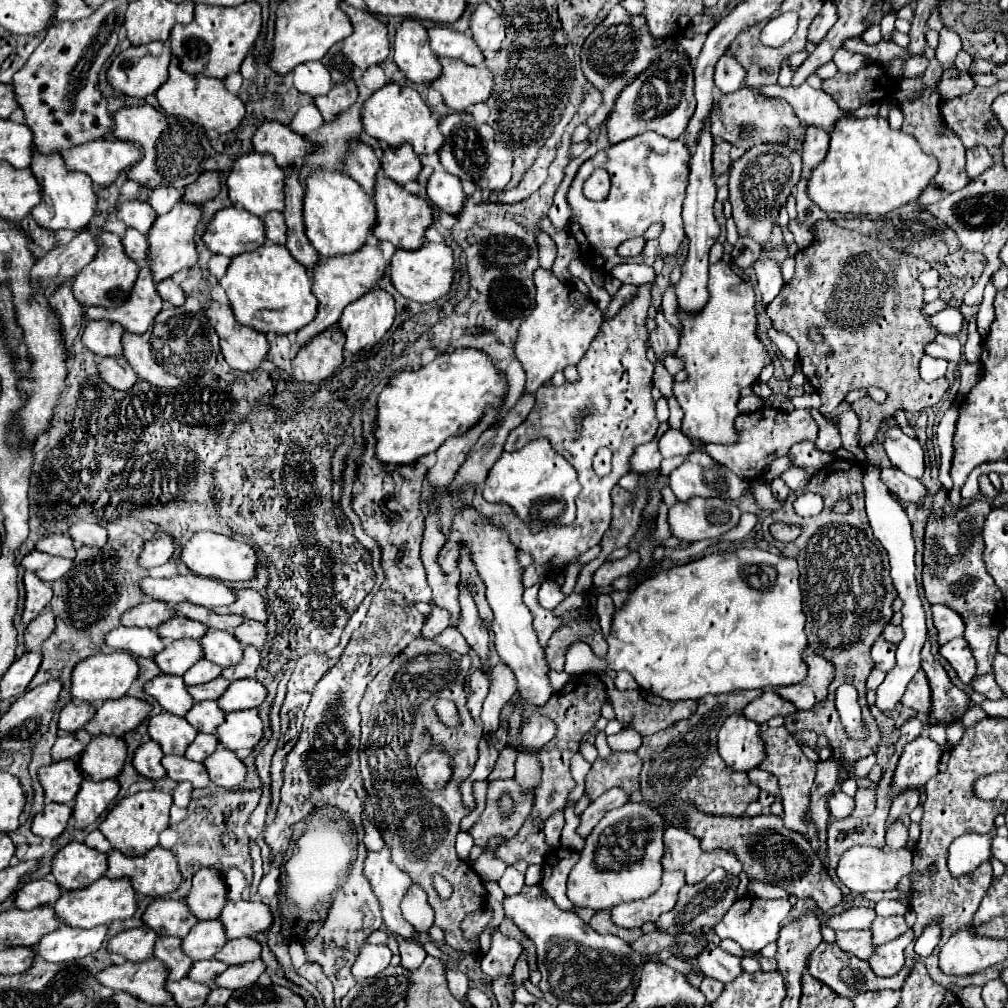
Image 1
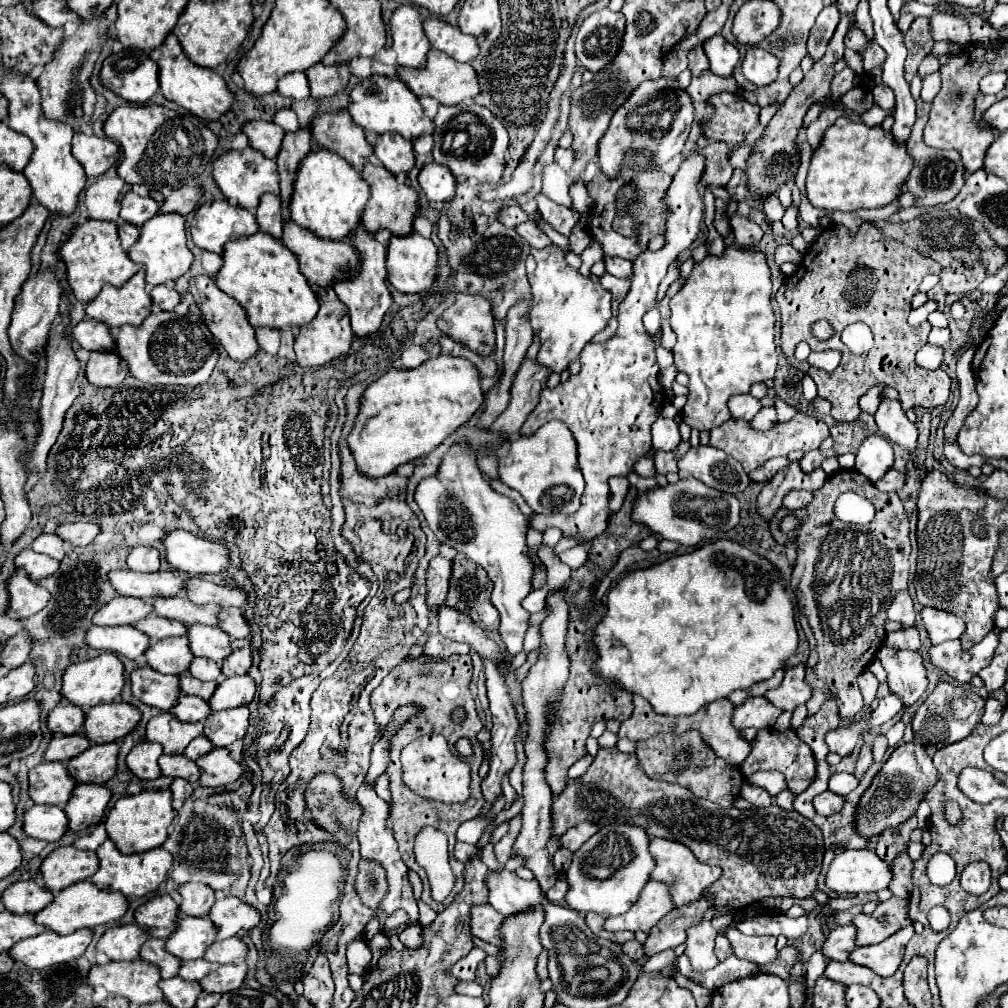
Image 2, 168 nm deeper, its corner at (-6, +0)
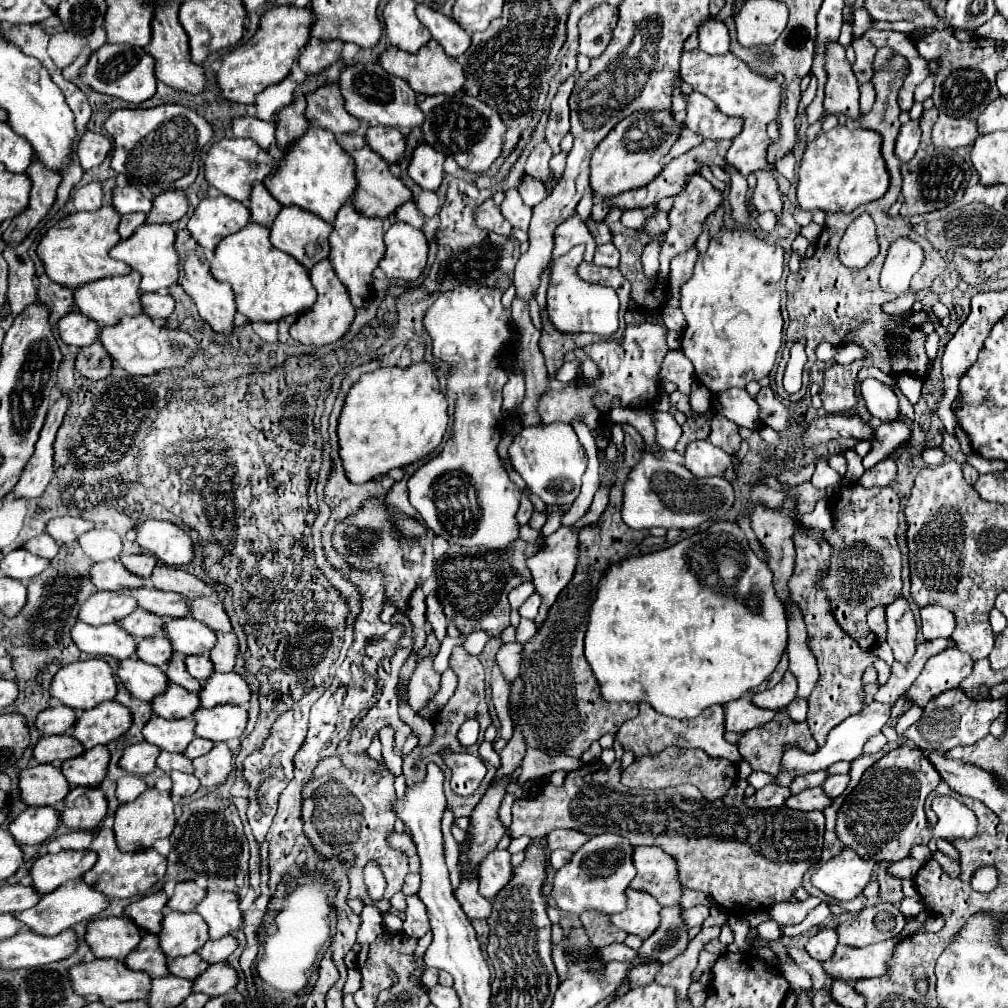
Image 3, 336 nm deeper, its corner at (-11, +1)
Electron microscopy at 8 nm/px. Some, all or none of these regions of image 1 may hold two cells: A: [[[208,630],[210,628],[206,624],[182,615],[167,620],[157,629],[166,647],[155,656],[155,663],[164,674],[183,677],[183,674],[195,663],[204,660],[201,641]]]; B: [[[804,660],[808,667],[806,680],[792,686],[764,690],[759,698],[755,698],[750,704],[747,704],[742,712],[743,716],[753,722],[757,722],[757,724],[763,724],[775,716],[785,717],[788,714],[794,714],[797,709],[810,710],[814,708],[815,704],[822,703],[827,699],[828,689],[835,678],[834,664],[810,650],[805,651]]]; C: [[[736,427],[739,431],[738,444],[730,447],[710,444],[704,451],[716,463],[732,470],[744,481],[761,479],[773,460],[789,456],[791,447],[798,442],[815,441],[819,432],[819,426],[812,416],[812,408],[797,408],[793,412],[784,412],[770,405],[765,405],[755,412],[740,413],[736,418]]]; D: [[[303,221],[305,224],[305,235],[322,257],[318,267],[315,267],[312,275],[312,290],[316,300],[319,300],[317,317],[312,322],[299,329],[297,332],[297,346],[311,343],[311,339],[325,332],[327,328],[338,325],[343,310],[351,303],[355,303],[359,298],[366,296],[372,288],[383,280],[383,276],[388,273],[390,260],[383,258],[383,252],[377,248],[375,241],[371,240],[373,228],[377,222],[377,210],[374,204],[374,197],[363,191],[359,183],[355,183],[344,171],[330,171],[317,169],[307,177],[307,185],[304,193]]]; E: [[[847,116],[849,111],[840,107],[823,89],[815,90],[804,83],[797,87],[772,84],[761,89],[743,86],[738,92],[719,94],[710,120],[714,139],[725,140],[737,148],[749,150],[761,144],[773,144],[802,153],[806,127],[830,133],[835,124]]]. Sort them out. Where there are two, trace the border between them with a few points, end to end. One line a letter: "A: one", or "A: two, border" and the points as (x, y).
A: two, border (200, 641), (198, 639), (181, 638), (175, 639), (166, 645)
B: two, border (775, 691), (788, 699), (797, 708)
C: one
D: two, border (370, 240), (352, 253), (322, 257)
E: two, border (759, 90), (765, 95), (785, 101), (806, 126)

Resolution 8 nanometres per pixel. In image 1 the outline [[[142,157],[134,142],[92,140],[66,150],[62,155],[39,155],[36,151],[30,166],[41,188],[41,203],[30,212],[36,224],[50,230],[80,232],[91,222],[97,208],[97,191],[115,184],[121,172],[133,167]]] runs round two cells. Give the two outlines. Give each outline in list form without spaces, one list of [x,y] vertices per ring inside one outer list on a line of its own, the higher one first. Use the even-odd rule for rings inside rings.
[[[118,139],[92,140],[62,153],[67,171],[86,174],[99,189],[115,184],[119,174],[133,167],[140,157],[138,145]]]
[[[36,151],[30,169],[41,188],[41,203],[30,212],[36,224],[51,232],[84,230],[95,216],[97,208],[98,188],[91,178],[82,172],[67,171],[62,155],[39,155]]]

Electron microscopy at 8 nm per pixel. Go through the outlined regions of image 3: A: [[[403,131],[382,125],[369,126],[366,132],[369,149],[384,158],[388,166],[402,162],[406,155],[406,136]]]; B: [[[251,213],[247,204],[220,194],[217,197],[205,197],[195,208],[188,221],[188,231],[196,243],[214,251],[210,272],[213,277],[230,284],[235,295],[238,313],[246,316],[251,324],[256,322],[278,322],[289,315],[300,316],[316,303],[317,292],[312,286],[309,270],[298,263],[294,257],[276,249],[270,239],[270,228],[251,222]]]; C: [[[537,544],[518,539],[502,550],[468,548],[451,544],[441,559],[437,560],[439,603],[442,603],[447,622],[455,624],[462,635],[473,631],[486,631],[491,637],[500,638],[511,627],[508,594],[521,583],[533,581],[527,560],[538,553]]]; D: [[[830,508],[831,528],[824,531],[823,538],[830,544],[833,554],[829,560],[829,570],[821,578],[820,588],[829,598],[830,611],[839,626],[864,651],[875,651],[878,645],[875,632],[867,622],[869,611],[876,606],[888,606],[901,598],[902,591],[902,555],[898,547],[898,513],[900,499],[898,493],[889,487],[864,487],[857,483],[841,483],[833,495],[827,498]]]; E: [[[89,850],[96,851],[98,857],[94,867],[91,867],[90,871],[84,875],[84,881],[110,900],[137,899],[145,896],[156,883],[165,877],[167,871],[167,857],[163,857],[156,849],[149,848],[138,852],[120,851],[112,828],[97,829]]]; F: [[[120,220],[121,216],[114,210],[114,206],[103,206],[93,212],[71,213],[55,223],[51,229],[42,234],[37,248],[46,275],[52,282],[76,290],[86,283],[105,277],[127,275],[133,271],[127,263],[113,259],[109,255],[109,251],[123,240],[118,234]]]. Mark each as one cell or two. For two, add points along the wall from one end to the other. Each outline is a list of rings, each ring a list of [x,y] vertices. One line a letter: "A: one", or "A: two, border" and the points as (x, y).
A: one
B: two, border (250, 222), (240, 230), (228, 234), (215, 247), (215, 250)
C: one
D: one
E: one
F: one

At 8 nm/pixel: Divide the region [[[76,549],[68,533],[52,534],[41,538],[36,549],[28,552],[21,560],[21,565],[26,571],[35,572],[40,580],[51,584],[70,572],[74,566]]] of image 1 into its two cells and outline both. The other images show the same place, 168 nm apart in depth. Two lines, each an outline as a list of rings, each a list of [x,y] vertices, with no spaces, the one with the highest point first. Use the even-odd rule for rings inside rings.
[[[56,533],[46,538],[41,538],[37,542],[36,549],[49,555],[71,560],[74,560],[75,554],[77,554],[73,538],[68,533]]]
[[[33,549],[21,560],[21,565],[26,571],[35,572],[40,580],[51,584],[63,579],[63,576],[70,572],[74,566],[74,560]]]

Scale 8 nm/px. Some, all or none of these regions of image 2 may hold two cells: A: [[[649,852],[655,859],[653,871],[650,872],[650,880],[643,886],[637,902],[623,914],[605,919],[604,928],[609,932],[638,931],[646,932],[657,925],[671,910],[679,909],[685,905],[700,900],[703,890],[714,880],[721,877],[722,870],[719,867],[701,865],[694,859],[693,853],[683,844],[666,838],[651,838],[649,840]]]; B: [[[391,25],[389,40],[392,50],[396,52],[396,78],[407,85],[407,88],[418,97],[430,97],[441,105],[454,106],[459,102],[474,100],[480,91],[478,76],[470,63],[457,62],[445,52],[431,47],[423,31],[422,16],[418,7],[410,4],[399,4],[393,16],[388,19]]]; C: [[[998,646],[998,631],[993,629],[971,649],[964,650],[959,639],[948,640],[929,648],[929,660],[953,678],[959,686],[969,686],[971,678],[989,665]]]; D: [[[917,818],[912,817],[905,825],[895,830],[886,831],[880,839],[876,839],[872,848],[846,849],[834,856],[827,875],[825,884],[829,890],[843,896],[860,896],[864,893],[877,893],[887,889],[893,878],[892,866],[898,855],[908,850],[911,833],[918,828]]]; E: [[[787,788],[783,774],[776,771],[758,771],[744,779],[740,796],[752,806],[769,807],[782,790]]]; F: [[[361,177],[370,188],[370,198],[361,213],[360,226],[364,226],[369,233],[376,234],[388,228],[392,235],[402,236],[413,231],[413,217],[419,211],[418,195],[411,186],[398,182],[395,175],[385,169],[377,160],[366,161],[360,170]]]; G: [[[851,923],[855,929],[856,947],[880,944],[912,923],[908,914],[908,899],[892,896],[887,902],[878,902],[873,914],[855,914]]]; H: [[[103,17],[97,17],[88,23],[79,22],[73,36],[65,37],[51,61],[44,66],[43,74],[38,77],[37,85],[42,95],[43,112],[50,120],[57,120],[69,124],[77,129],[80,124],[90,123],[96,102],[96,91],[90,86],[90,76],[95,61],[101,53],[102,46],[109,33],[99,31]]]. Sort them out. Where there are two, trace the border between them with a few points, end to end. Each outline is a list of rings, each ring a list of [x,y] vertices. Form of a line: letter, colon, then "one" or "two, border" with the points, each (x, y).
A: two, border (650, 880), (660, 881), (668, 888), (669, 898), (674, 908)
B: two, border (431, 47), (426, 52), (425, 61), (420, 67), (398, 66)
C: one
D: two, border (872, 847), (881, 858), (891, 867)
E: two, border (748, 779), (755, 785), (762, 787), (772, 798)
F: one
G: one
H: one

